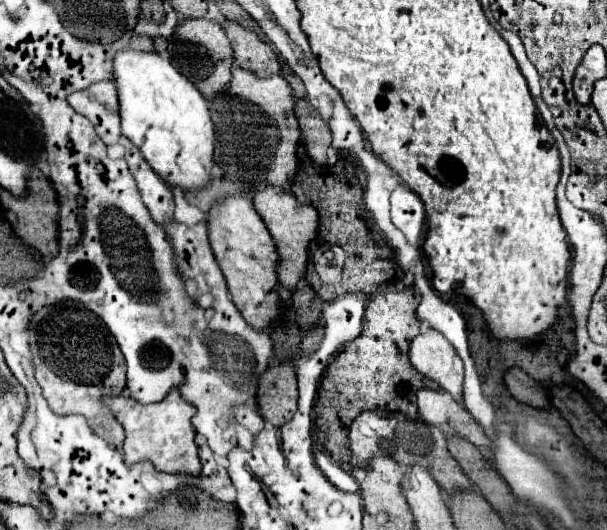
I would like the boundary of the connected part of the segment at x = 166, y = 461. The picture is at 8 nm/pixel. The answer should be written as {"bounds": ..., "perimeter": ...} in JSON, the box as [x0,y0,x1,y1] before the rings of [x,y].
{"bounds":[104,386,200,474],"perimeter":[[[178,386],[170,390],[170,394],[162,402],[154,402],[150,406],[142,406],[134,402],[134,398],[120,394],[116,398],[104,398],[106,406],[112,410],[116,420],[126,430],[124,440],[124,460],[128,464],[150,460],[160,472],[182,472],[182,474],[200,474],[200,458],[198,446],[194,442],[194,426],[190,418],[196,414],[196,408],[182,400]]]}

